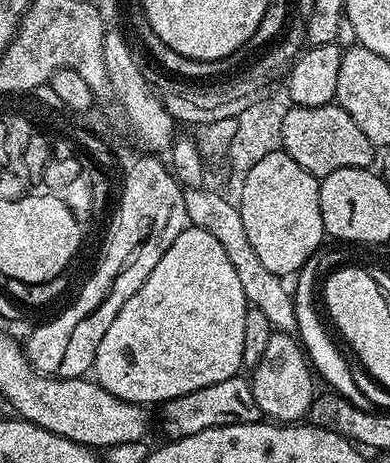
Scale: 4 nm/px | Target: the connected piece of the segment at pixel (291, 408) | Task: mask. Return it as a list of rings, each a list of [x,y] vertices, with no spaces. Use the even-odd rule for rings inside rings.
[[[272,331],[261,362],[250,373],[251,393],[268,421],[284,426],[302,421],[315,401],[316,377],[300,342],[290,332]]]

